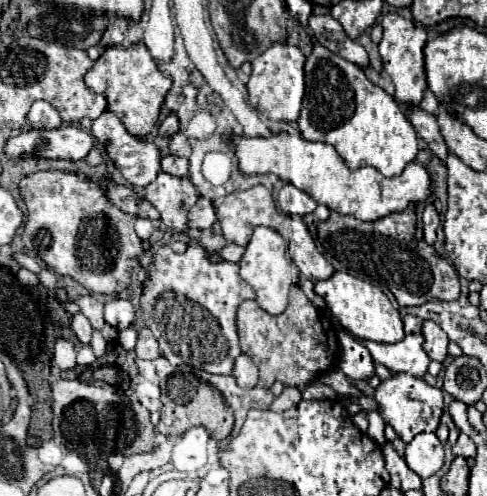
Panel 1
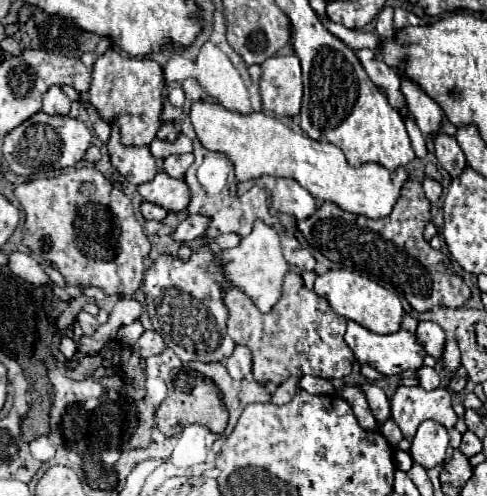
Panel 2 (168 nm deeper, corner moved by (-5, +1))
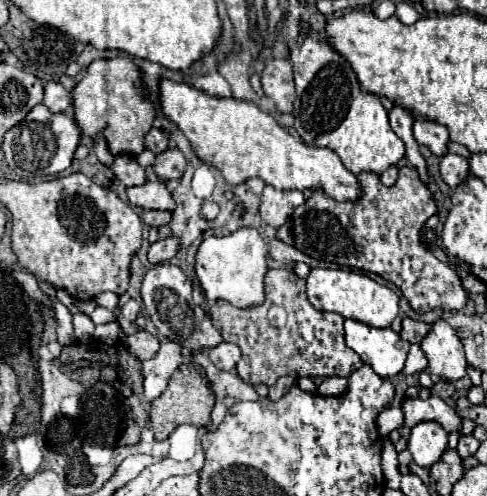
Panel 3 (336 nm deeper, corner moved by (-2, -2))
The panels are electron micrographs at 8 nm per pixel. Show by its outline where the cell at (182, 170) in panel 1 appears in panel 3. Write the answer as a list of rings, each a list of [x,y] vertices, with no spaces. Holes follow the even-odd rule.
[[[168,148],[166,152],[156,156],[154,162],[154,172],[160,180],[168,182],[168,180],[180,180],[186,168],[186,158],[178,148]]]

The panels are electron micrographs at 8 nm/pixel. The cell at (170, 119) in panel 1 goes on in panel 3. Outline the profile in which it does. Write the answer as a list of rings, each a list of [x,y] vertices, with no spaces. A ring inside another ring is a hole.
[[[152,128],[148,134],[146,134],[146,148],[152,150],[154,154],[160,154],[168,148],[168,136],[160,130],[160,128]]]

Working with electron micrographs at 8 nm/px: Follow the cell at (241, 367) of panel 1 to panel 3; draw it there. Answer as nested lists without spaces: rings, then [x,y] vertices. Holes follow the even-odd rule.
[[[226,342],[208,350],[208,354],[210,354],[210,360],[216,364],[216,368],[226,370],[226,372],[234,370],[236,364],[240,362],[240,356],[242,356],[242,352],[236,344],[226,344]]]

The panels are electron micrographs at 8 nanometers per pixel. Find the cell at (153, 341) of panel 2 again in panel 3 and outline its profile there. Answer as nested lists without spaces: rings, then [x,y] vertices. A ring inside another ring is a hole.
[[[138,330],[136,334],[132,334],[132,336],[126,338],[126,346],[128,346],[130,354],[136,354],[136,358],[142,362],[142,360],[154,358],[154,356],[158,354],[160,342],[158,342],[158,338],[152,336],[150,332]]]

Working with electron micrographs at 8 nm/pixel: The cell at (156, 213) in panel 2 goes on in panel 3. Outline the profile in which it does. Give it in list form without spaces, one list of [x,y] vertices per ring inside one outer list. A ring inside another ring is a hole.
[[[146,210],[146,212],[142,214],[142,220],[144,220],[148,226],[156,226],[156,228],[168,224],[170,218],[172,218],[172,214],[170,214],[170,212],[162,212],[162,210]]]

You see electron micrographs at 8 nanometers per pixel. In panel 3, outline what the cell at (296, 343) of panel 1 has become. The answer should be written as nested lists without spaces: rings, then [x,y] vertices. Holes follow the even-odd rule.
[[[270,268],[266,274],[266,300],[258,308],[236,308],[226,300],[218,300],[210,308],[212,324],[222,332],[226,342],[234,342],[242,350],[242,360],[236,366],[240,378],[246,384],[272,386],[280,376],[308,376],[308,378],[348,378],[362,366],[360,356],[352,352],[344,342],[344,318],[334,312],[322,312],[308,304],[304,292],[304,280],[288,268]],[[284,306],[288,320],[284,328],[274,328],[268,322],[268,308]]]

